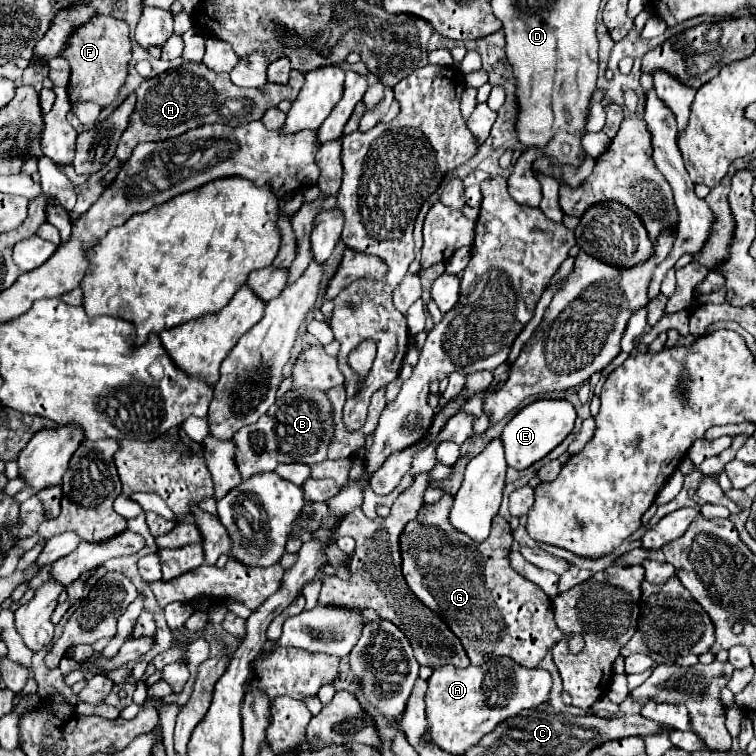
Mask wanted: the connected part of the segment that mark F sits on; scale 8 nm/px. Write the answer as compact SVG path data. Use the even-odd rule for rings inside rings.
M93 15L89 23L83 23L73 31L69 43L61 57L69 63L69 99L71 101L95 101L101 107L107 107L117 97L119 89L127 77L127 63L131 59L131 31L123 19L115 19L111 15Z

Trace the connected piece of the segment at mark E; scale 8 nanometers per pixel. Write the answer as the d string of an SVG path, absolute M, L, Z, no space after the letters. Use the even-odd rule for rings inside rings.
M541 399L527 407L523 407L503 429L501 441L505 447L507 467L527 469L535 461L543 459L549 451L553 451L573 429L577 413L573 405L565 399Z

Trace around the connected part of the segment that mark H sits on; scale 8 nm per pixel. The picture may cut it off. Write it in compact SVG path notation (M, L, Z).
M183 63L175 69L169 69L161 75L145 79L137 87L137 107L131 115L129 127L121 135L115 157L125 163L133 149L143 141L165 141L171 137L179 137L181 133L207 125L207 123L225 123L225 125L243 125L251 121L259 121L269 107L275 107L279 101L297 97L303 85L303 73L291 71L289 83L273 85L259 89L243 89L231 83L229 73L215 73L207 69L203 63Z

